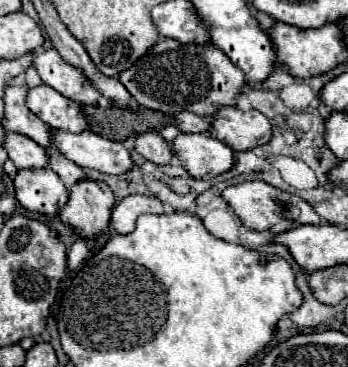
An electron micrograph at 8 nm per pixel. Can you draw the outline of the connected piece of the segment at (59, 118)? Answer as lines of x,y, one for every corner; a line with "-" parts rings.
49,85
33,87
27,95
27,107
53,129
65,129
73,133
91,131
85,115
81,113
81,105
63,97

